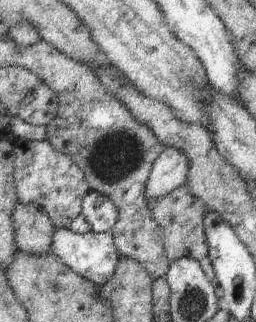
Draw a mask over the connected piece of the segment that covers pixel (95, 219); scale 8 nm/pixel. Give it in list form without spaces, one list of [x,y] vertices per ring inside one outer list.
[[[90,191],[84,196],[81,203],[81,214],[95,232],[111,231],[119,218],[117,207],[112,200],[94,191]]]

